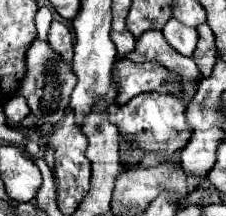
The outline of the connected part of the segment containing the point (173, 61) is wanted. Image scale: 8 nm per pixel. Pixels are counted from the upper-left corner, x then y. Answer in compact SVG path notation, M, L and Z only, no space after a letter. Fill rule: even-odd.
M149 29L145 31L141 37L137 37L135 41L135 49L131 53L125 55L125 59L131 59L135 63L143 63L143 61L159 61L161 65L177 71L183 77L183 91L185 97L183 101L189 103L195 95L195 87L201 79L201 73L193 61L193 57L185 57L181 53L177 53L163 37L161 31Z

